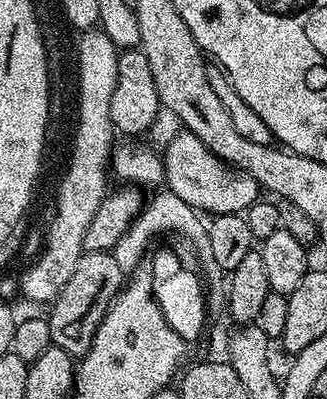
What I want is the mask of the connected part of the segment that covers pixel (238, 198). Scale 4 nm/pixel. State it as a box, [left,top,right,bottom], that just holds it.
[162,136,262,216]

